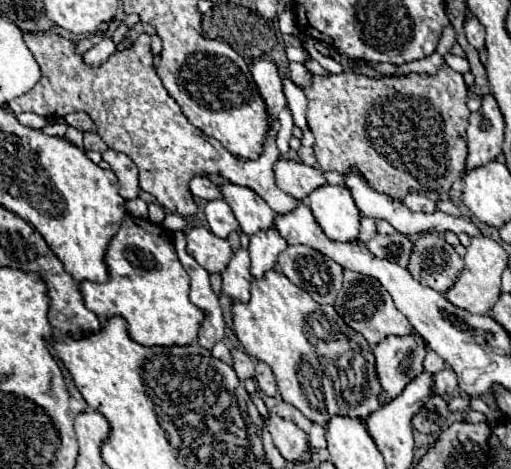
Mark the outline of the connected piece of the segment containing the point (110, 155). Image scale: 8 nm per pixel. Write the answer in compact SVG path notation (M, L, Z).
M112 149L102 153L102 159L112 167L116 177L120 179L120 195L124 199L138 197L138 169L136 169L136 165L124 153L118 153Z

